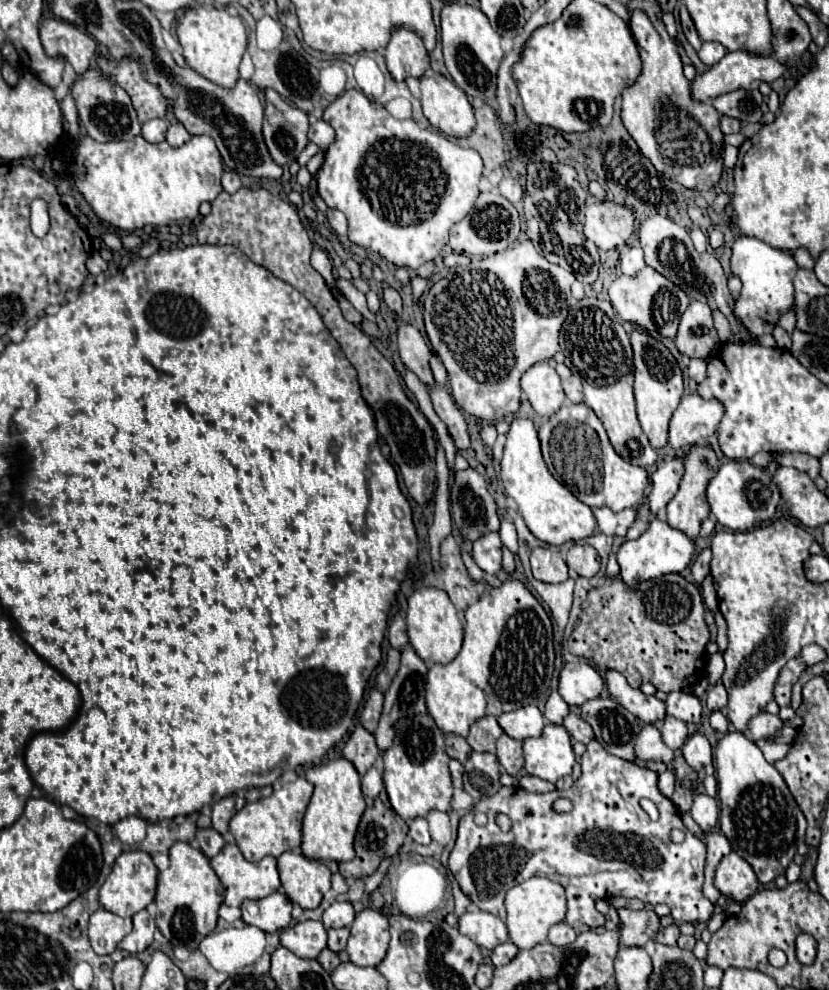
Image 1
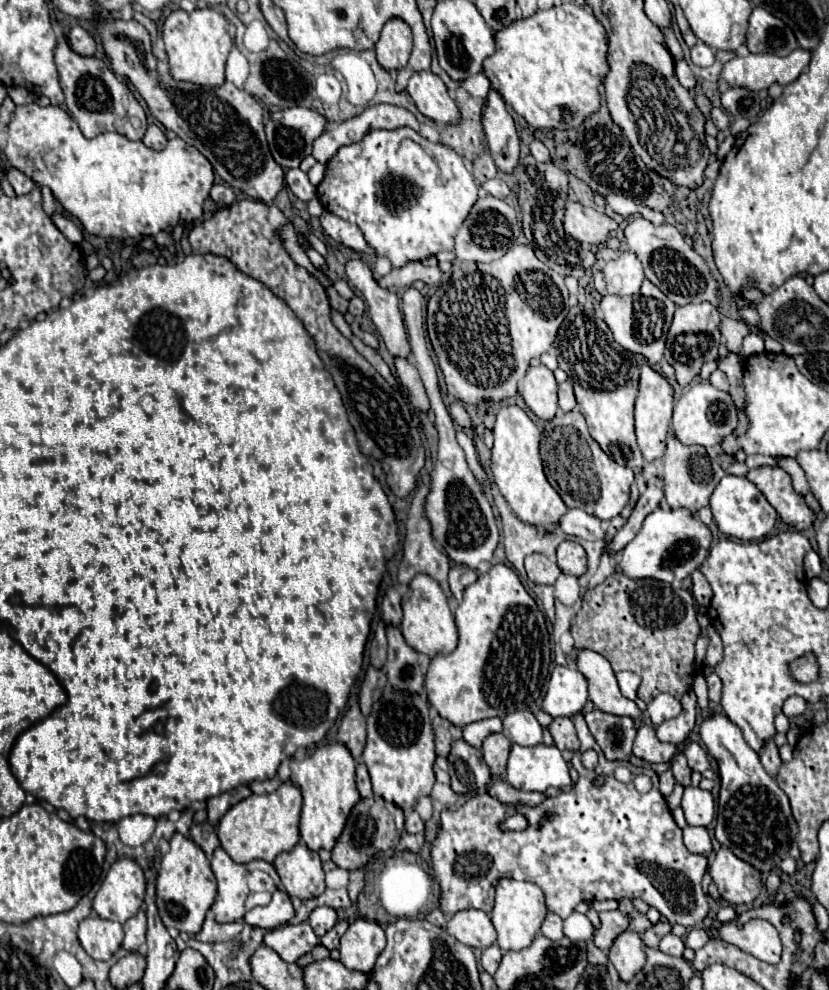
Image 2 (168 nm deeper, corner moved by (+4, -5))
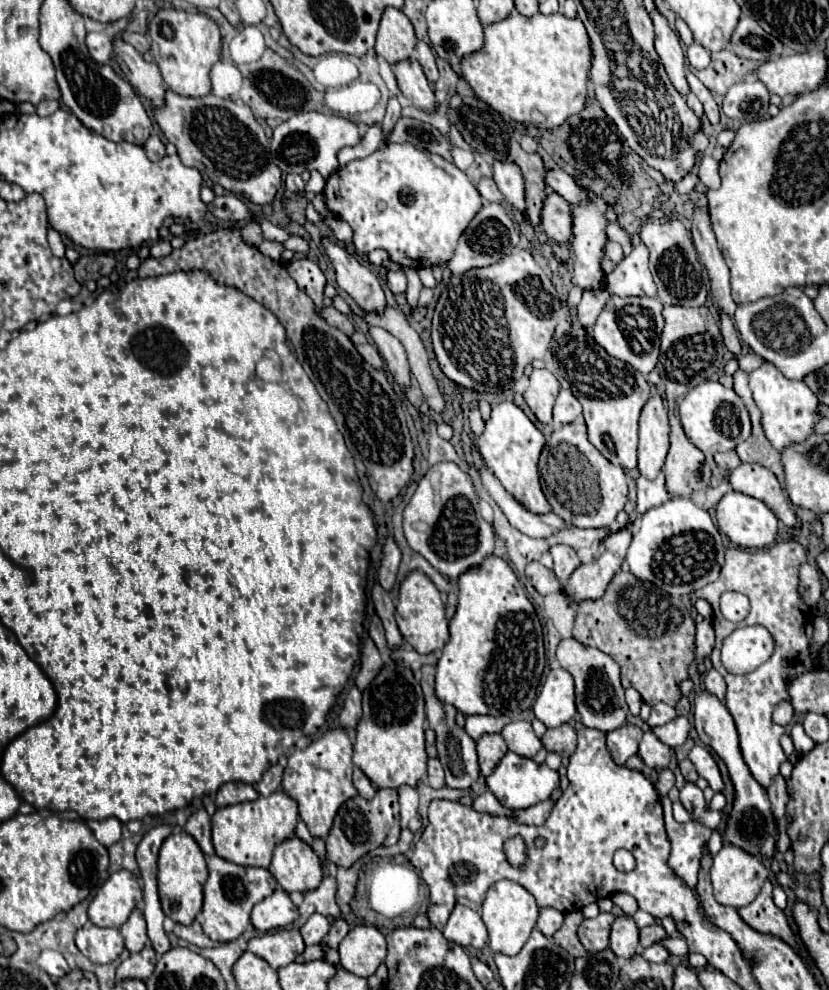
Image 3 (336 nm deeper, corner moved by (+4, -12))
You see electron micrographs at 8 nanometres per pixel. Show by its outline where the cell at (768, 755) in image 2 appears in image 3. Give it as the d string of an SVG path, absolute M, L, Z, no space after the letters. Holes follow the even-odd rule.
M776 775L774 781L768 787L768 797L772 803L772 809L776 811L776 819L782 821L784 819L784 809L786 809L786 801L788 801L788 793L786 793L786 781L782 775Z

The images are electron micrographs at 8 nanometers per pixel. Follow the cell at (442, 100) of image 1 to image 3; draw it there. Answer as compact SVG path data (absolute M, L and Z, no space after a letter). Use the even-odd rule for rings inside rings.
M406 59L406 61L400 61L400 63L392 65L392 69L396 73L398 87L404 93L404 97L410 99L412 105L416 105L418 109L434 113L436 111L434 87L426 79L420 63L416 59Z

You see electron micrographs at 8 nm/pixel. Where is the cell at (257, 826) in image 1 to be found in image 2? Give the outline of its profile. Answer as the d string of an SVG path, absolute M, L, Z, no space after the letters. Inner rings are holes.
M292 782L280 784L280 788L272 794L252 794L238 804L234 804L218 822L218 838L222 848L234 862L252 862L266 860L274 862L280 852L292 850L298 840L298 824L302 810L302 794Z

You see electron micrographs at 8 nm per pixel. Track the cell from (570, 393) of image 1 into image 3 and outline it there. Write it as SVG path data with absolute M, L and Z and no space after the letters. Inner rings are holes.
M560 389L560 395L554 403L554 423L556 425L572 423L580 413L582 413L582 407L580 407L578 399L572 395L572 391Z

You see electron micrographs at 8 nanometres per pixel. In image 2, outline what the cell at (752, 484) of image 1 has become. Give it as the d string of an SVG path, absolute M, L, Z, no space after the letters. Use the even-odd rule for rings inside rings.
M726 474L710 498L710 508L712 508L714 520L718 524L718 530L722 534L738 538L738 540L760 540L760 538L768 536L778 518L776 510L768 504L766 496L744 476Z

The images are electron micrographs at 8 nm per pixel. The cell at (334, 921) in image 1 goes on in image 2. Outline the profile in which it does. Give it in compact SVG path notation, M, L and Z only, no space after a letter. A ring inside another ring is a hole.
M320 906L320 908L312 910L312 914L310 914L310 918L308 918L308 924L312 926L312 930L316 932L318 938L322 938L336 922L338 922L338 916L336 916L336 912L334 912L332 908L328 908L328 906Z

